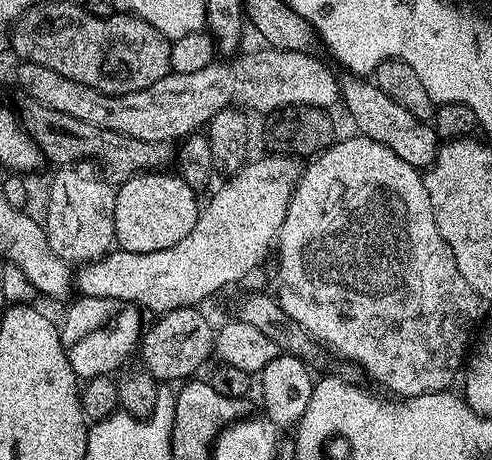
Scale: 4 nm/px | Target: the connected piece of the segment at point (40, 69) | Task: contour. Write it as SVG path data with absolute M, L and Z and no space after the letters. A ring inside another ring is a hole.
M261 47L255 53L239 52L229 59L219 60L200 67L200 71L187 73L167 73L164 79L152 83L152 87L144 87L144 91L132 91L124 95L108 95L96 91L92 87L84 87L84 83L76 83L76 79L67 79L52 67L37 65L23 60L18 69L18 85L26 92L25 96L31 101L40 103L52 111L60 111L64 115L72 115L72 119L81 119L84 123L92 123L92 127L104 127L104 131L116 131L120 135L132 135L132 139L145 141L177 142L191 133L199 132L209 125L212 115L231 106L241 107L243 110L255 109L261 115L269 115L289 105L311 105L317 109L333 110L333 105L340 101L340 83L334 79L329 67L309 52L296 50L271 49Z

